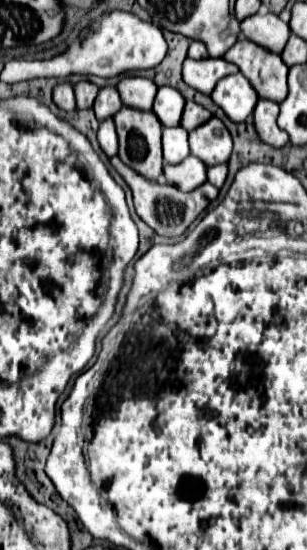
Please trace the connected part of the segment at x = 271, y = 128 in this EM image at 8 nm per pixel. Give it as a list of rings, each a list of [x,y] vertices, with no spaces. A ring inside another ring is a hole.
[[[259,99],[253,111],[253,123],[255,123],[257,137],[275,149],[285,147],[289,143],[289,137],[277,127],[277,113],[279,113],[279,105],[267,99]]]

